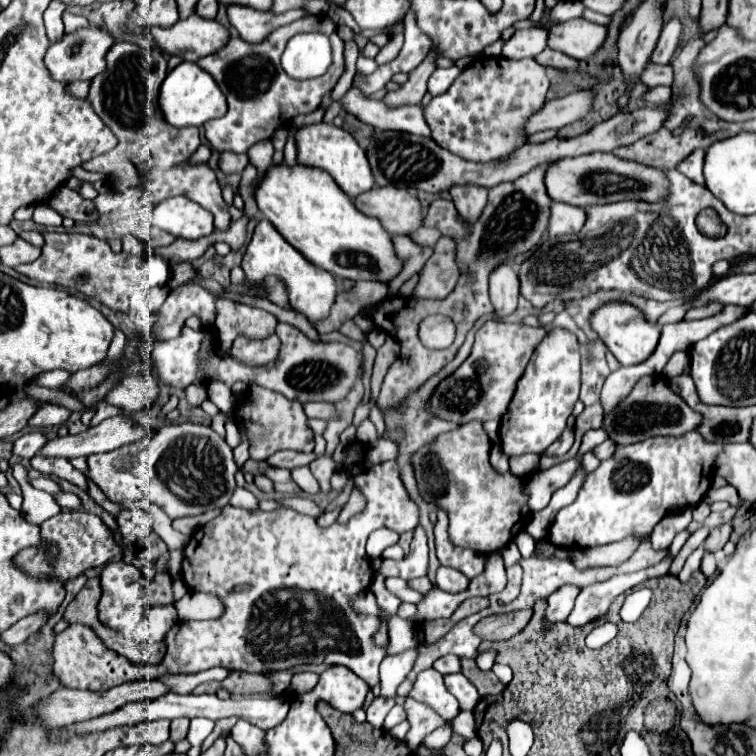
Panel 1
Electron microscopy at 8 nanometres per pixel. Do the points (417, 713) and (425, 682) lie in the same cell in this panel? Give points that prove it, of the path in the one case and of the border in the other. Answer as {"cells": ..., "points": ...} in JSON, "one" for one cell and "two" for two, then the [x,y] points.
{"cells":"two","points":[[410,696],[412,696],[412,699],[431,707],[447,722]]}

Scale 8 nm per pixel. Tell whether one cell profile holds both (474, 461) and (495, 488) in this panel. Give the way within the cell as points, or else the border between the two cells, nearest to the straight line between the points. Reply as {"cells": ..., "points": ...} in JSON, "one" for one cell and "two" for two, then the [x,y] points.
{"cells":"one","points":[[489,473]]}

